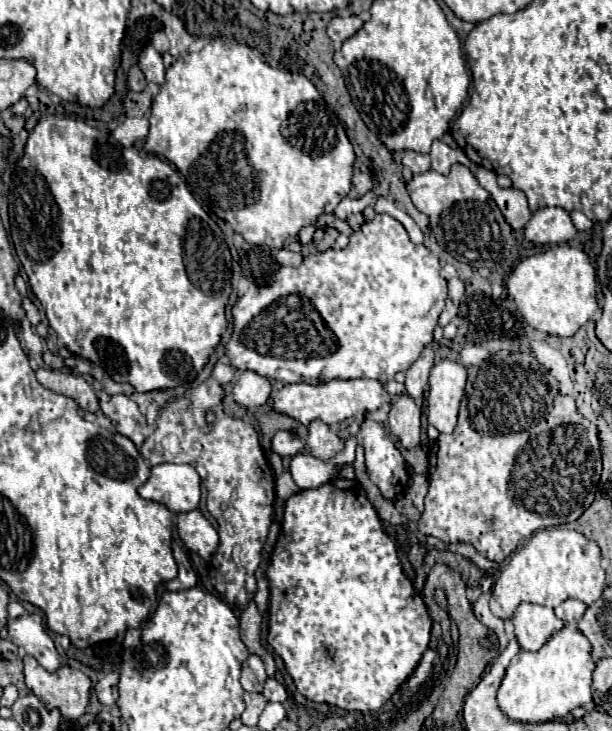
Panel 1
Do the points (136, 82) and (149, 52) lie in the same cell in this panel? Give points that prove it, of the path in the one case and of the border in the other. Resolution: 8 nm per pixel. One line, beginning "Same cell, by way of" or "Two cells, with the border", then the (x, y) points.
Two cells, with the border (138, 65), (142, 69), (142, 72), (144, 73), (145, 79), (147, 80), (148, 84)

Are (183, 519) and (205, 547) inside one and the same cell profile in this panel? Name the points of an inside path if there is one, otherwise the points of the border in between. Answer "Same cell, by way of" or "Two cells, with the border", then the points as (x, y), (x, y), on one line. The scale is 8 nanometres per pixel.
Same cell, by way of (189, 539)

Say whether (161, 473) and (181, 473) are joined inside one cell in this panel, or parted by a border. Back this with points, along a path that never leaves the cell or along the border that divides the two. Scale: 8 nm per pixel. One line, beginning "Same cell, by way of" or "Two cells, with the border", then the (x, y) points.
Same cell, by way of (171, 476)

